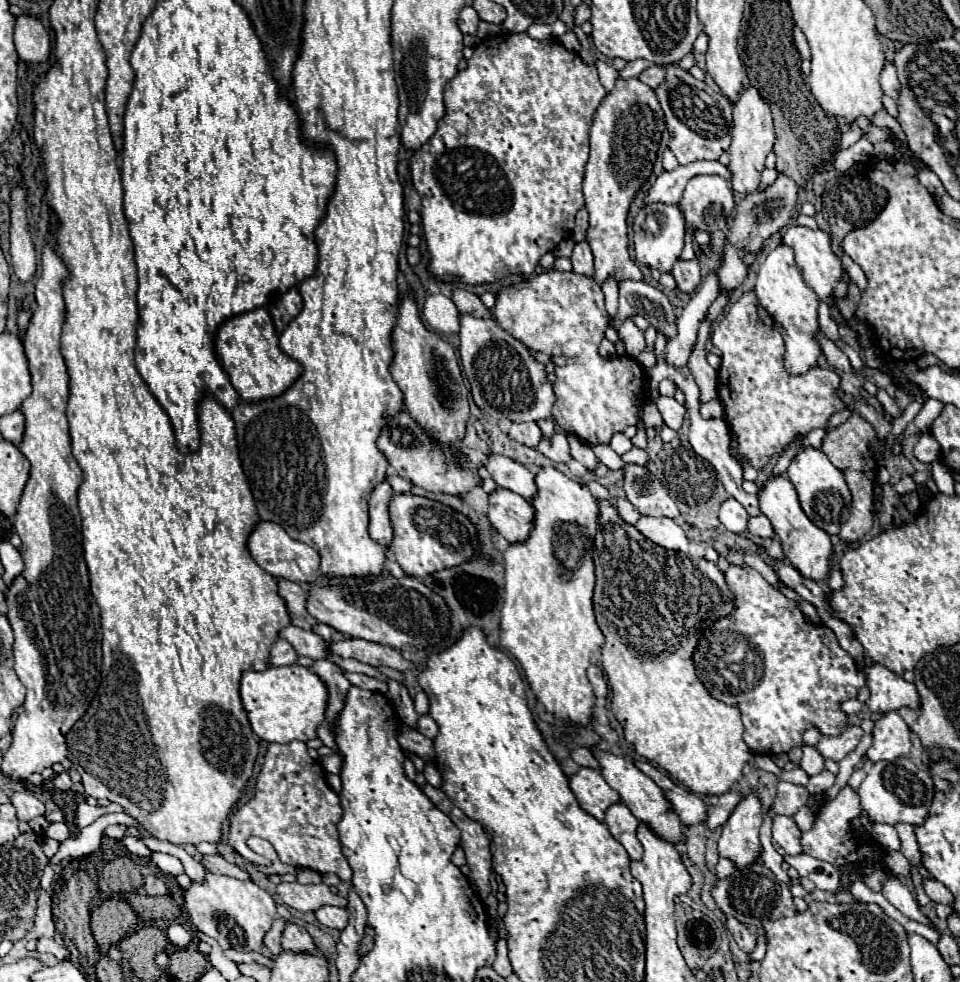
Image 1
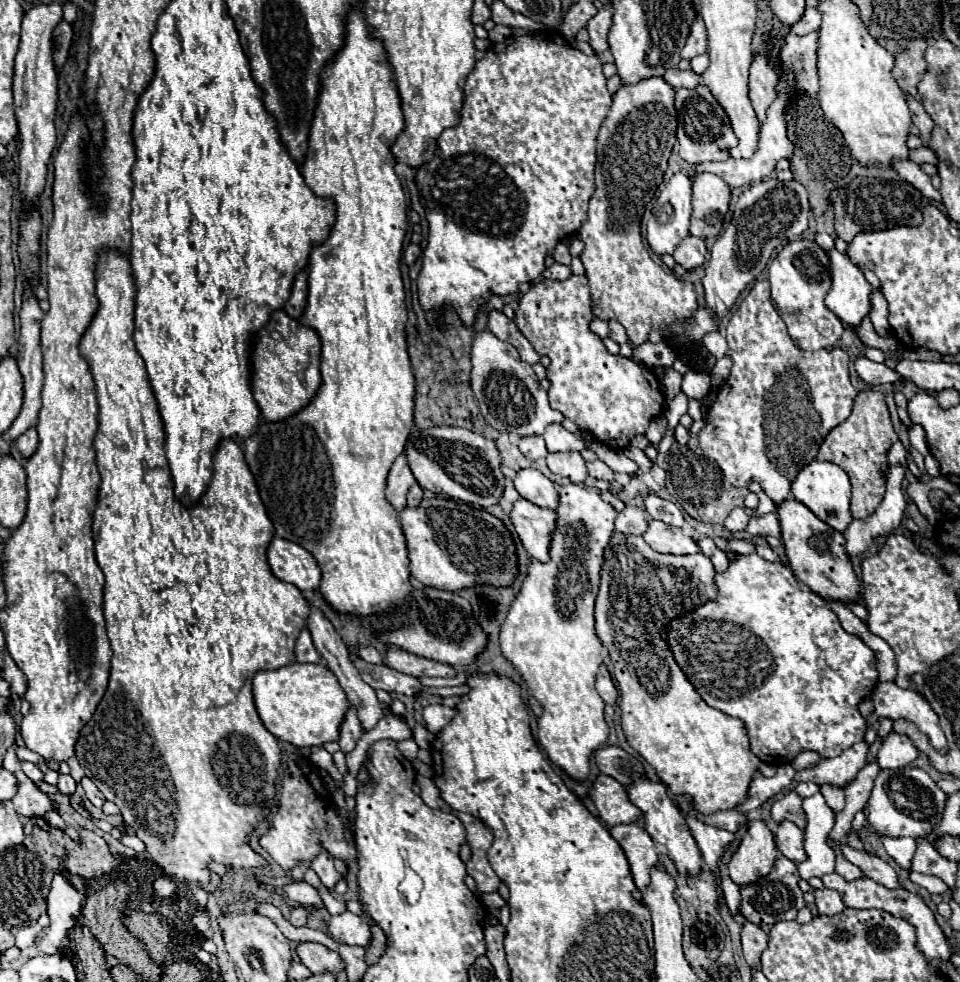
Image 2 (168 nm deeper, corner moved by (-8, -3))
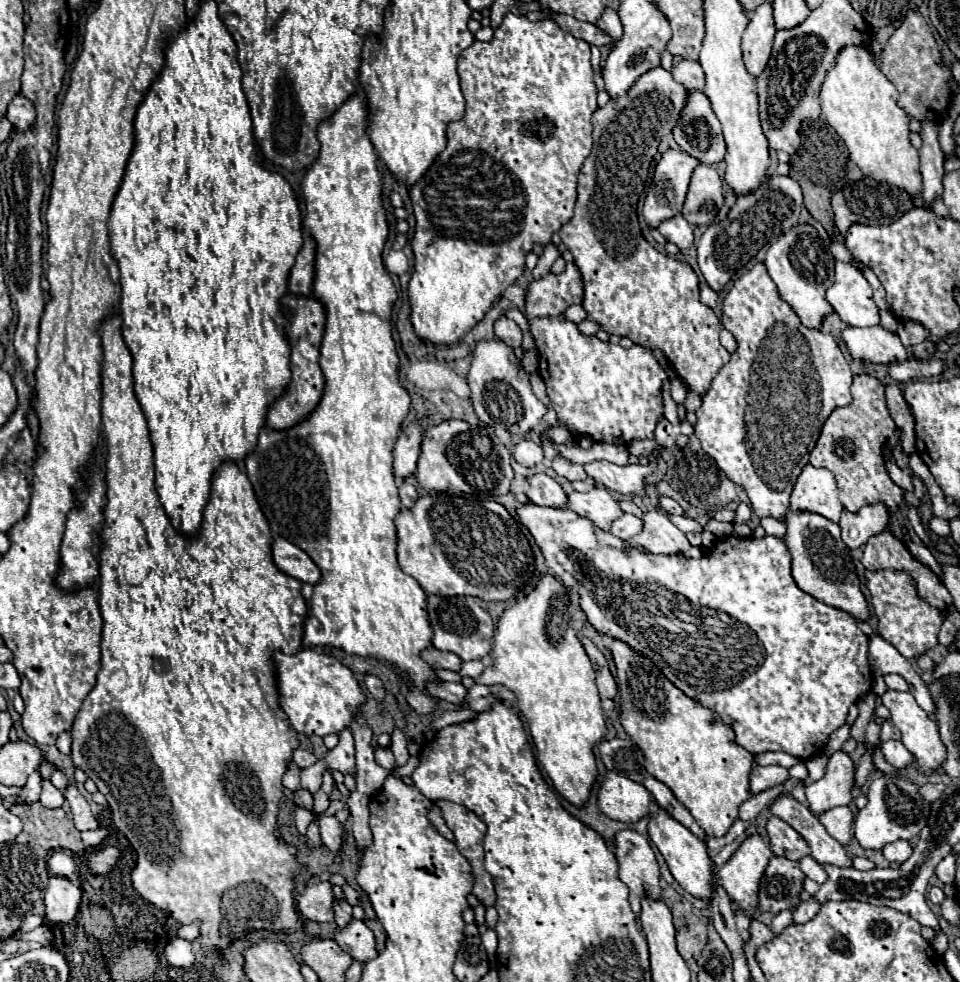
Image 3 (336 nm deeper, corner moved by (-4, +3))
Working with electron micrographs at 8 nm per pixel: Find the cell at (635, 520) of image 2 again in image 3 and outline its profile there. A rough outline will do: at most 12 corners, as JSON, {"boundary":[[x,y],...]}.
{"boundary":[[632,514],[612,522],[616,538],[630,540],[642,532],[642,520]]}

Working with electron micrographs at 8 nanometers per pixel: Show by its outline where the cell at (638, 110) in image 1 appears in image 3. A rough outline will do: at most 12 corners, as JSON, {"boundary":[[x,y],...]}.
{"boundary":[[652,68],[592,116],[558,232],[588,320],[690,392],[730,360],[688,262],[638,226],[652,136],[688,90]]}

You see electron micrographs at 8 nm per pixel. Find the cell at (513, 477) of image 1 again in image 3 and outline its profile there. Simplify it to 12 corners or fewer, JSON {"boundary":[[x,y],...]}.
{"boundary":[[546,474],[528,478],[532,504],[568,508],[568,496]]}

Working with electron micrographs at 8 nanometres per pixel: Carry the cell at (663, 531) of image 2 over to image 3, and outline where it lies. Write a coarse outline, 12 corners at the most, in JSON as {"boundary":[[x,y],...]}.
{"boundary":[[664,512],[644,514],[644,530],[630,542],[650,554],[690,548]]}

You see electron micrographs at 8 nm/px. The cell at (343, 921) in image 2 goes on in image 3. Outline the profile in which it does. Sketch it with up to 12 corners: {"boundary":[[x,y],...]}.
{"boundary":[[362,920],[336,930],[338,946],[358,962],[378,956]]}

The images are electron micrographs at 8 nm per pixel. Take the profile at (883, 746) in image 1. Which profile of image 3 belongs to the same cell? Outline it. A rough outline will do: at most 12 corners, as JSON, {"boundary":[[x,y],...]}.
{"boundary":[[898,740],[882,744],[886,760],[900,770],[912,766],[912,754]]}

